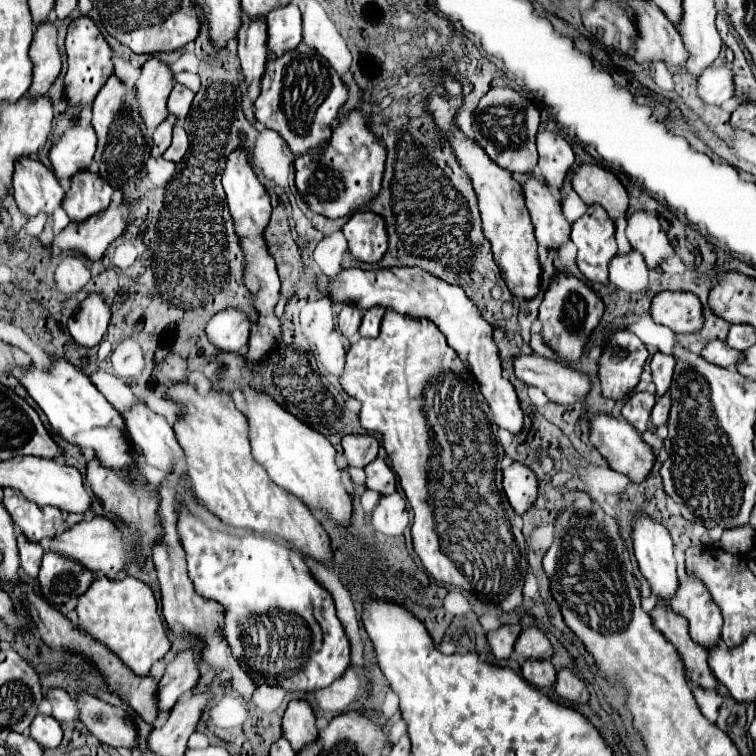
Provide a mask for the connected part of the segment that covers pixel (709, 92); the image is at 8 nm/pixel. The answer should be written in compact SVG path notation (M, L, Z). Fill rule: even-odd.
M709 66L697 78L697 96L705 104L717 104L717 106L733 98L735 86L733 86L731 70L727 66Z

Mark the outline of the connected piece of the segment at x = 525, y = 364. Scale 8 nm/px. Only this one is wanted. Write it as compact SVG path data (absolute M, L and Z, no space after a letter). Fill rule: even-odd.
M519 356L513 362L515 376L529 386L541 388L549 400L559 404L575 404L591 390L591 380L585 372L575 370L559 360Z

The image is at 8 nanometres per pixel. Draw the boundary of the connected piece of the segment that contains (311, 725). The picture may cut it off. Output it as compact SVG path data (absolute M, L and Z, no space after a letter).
M291 700L283 716L283 736L291 742L293 750L299 752L301 746L315 742L315 712L307 700Z

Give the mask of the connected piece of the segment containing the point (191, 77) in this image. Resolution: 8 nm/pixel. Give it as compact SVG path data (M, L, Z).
M179 72L179 74L175 74L175 78L177 78L179 84L187 86L187 88L193 90L193 92L197 92L197 90L201 88L201 82L199 82L199 76L197 76L197 74L191 74L191 72Z

